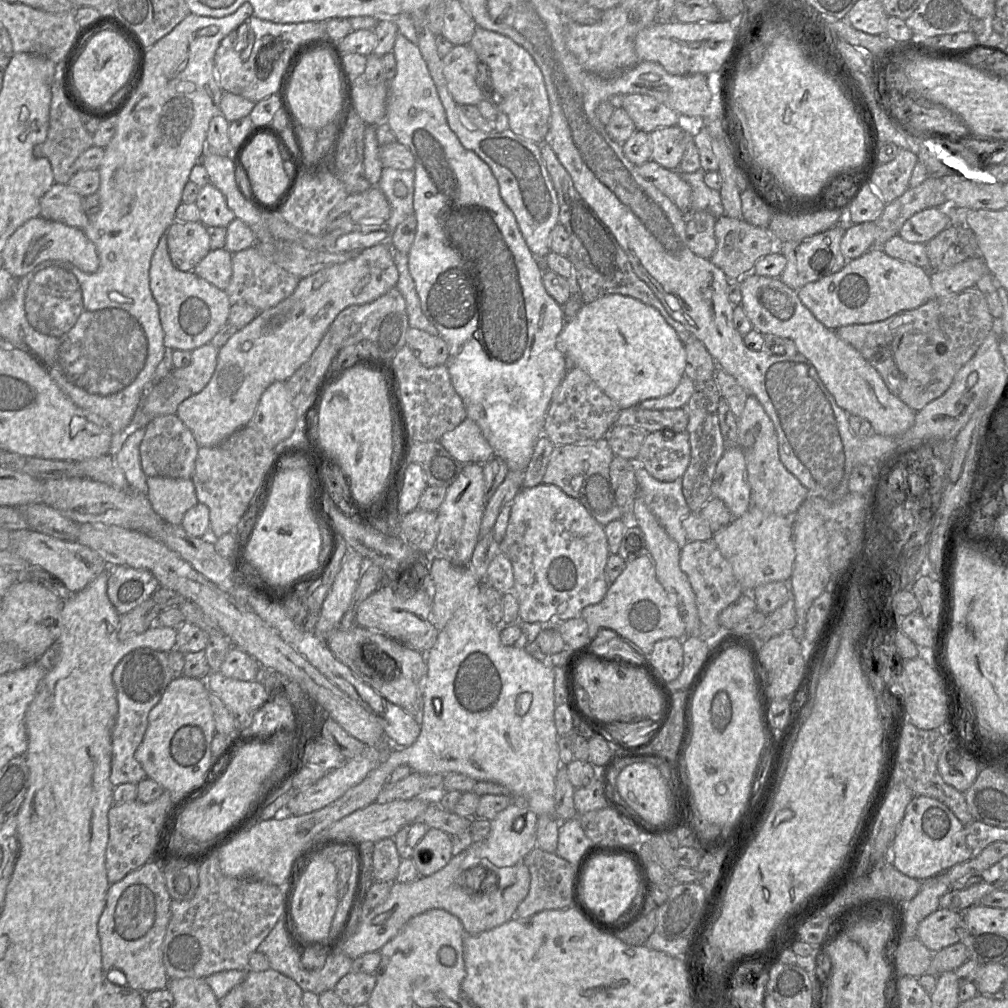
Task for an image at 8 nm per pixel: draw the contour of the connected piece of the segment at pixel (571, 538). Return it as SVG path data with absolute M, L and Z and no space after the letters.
M541 483L517 493L500 552L512 564L513 593L523 622L557 625L578 618L585 607L603 600L610 585L605 576L610 553L604 527L555 485Z

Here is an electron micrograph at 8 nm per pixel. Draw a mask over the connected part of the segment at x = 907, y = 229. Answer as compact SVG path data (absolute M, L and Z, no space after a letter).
M948 205L924 209L910 217L902 226L899 235L912 243L926 244L950 225Z

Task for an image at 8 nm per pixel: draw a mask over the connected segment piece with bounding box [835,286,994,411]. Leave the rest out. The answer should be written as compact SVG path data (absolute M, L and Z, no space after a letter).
M976 286L941 297L869 324L850 324L835 330L878 371L892 394L914 411L943 395L955 374L968 362L989 332L994 318L984 293Z

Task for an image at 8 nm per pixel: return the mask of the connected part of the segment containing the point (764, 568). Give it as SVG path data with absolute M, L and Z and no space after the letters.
M750 506L741 517L714 533L712 540L730 563L744 592L752 592L757 586L770 582L789 582L796 556L792 517L778 516Z

